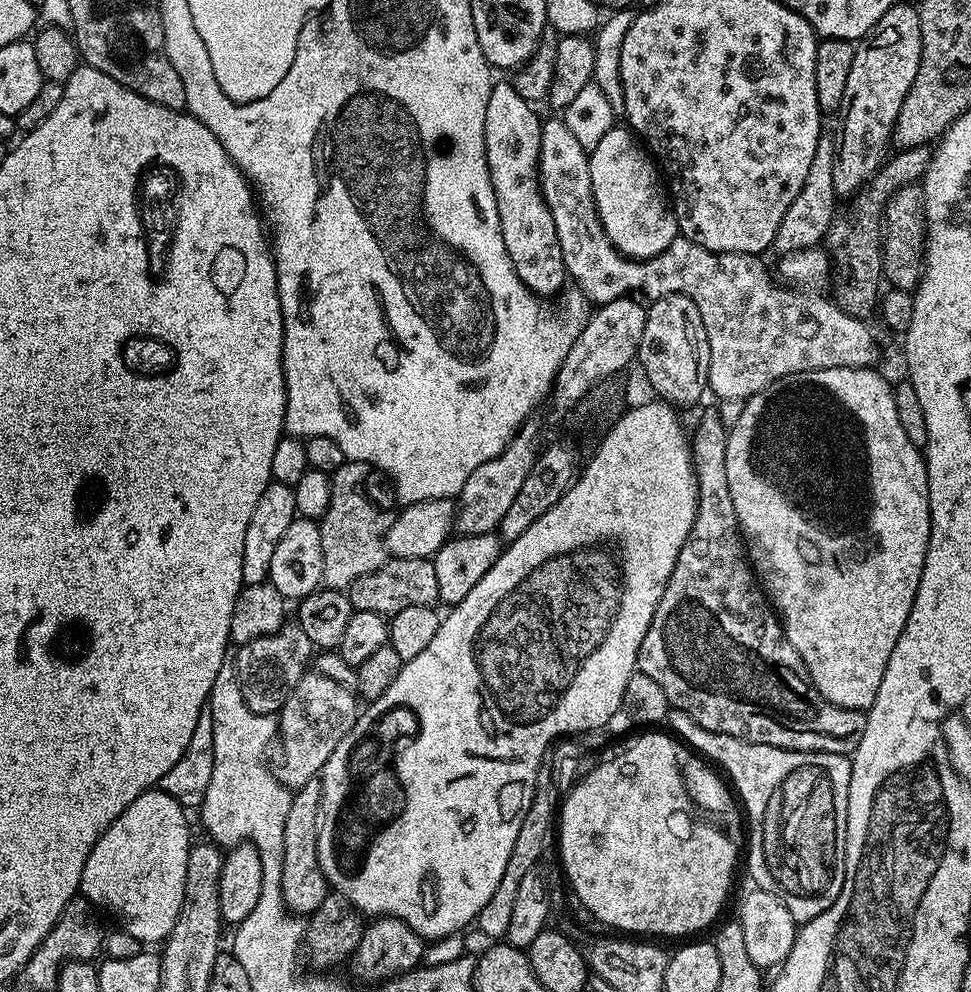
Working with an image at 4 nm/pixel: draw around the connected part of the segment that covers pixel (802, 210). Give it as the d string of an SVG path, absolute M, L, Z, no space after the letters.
M822 134L815 147L814 159L810 164L806 181L799 190L798 198L790 202L790 210L786 210L786 218L782 218L782 226L778 226L776 243L774 245L777 253L800 252L803 248L817 247L824 239L826 232L832 224L837 213L836 203L838 197L836 187L833 184L833 170L838 155L835 139L832 140L828 134Z

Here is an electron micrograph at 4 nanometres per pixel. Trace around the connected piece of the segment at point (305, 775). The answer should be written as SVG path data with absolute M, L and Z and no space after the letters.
M315 670L305 672L298 686L294 686L278 713L280 768L275 769L275 774L287 788L295 790L306 786L306 782L317 779L323 772L330 754L334 754L334 746L338 746L354 726L358 715L355 699L353 689Z

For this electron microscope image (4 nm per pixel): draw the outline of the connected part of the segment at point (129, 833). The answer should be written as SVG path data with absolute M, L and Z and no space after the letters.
M161 790L143 792L138 798L134 798L134 802L130 802L130 806L126 806L126 810L122 810L120 817L102 833L98 838L98 842L90 850L90 858L86 858L86 866L82 866L79 895L87 900L89 905L96 907L97 904L98 907L105 908L108 912L113 912L120 919L120 922L118 922L119 927L132 934L134 938L138 938L144 946L156 946L167 940L172 932L172 928L176 925L176 919L180 916L180 910L184 906L186 858L188 857L190 847L190 839L188 840L188 820L184 815L186 815L185 807L180 805L170 794Z

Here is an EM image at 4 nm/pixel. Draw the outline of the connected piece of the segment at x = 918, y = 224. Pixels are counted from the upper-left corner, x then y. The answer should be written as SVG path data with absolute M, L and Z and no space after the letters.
M919 183L908 184L890 197L882 208L883 279L891 287L912 292L924 271L924 238L928 231L924 213L924 189Z

